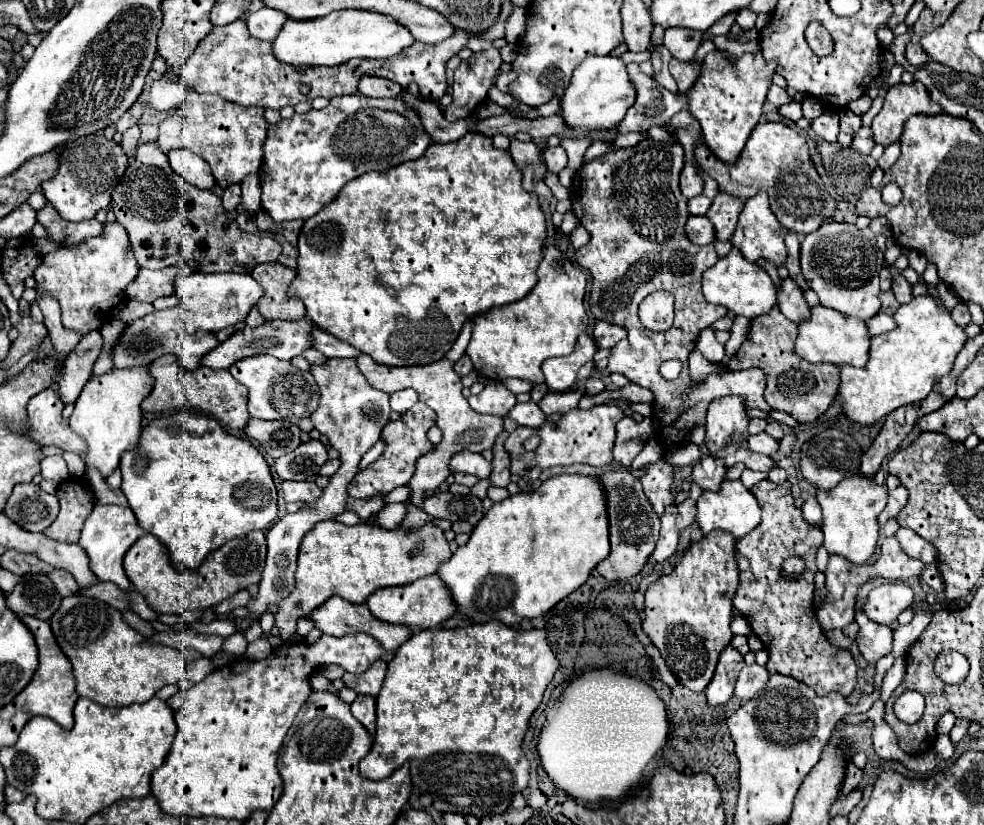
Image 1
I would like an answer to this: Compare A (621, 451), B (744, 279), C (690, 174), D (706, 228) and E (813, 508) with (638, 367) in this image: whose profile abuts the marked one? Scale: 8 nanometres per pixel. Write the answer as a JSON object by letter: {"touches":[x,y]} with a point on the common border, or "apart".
{"A":{"touches":[652,425]},"B":{"touches":[703,293]},"C":{"touches":[679,185]},"D":{"touches":[689,239]},"E":"apart"}

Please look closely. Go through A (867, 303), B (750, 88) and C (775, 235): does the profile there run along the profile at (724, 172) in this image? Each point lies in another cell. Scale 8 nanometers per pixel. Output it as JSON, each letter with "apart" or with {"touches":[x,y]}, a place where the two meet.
{"A":{"touches":[819,227]},"B":{"touches":[741,151]},"C":{"touches":[770,207]}}

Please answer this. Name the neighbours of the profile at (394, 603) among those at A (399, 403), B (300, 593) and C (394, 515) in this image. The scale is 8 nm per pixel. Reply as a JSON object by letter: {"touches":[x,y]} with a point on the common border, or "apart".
{"A":"apart","B":{"touches":[397,585]},"C":"apart"}

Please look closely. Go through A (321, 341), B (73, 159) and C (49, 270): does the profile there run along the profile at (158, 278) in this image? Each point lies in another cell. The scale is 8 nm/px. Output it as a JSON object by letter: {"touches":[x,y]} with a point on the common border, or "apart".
{"A":"apart","B":"apart","C":{"touches":[129,283]}}

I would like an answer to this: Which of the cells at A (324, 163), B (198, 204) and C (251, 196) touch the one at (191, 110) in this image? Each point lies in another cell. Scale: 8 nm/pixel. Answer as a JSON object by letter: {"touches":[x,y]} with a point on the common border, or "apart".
{"A":{"touches":[262,148]},"B":{"touches":[160,148]},"C":{"touches":[247,175]}}

